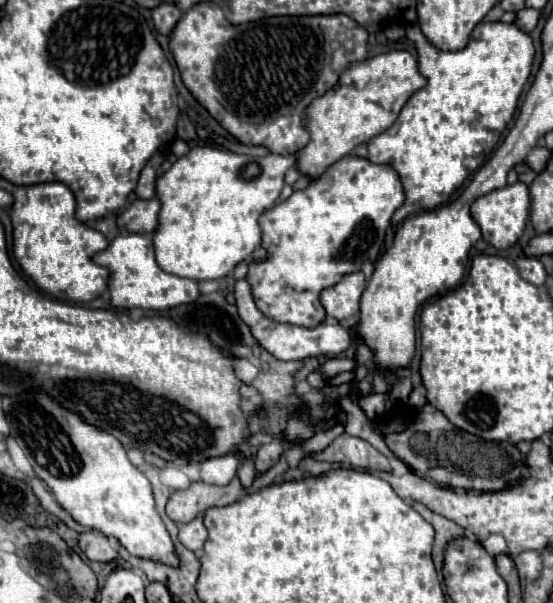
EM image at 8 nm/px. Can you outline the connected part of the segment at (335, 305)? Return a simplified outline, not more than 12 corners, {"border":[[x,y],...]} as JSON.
{"border":[[363,272],[345,274],[323,290],[327,316],[339,322],[359,312]]}

